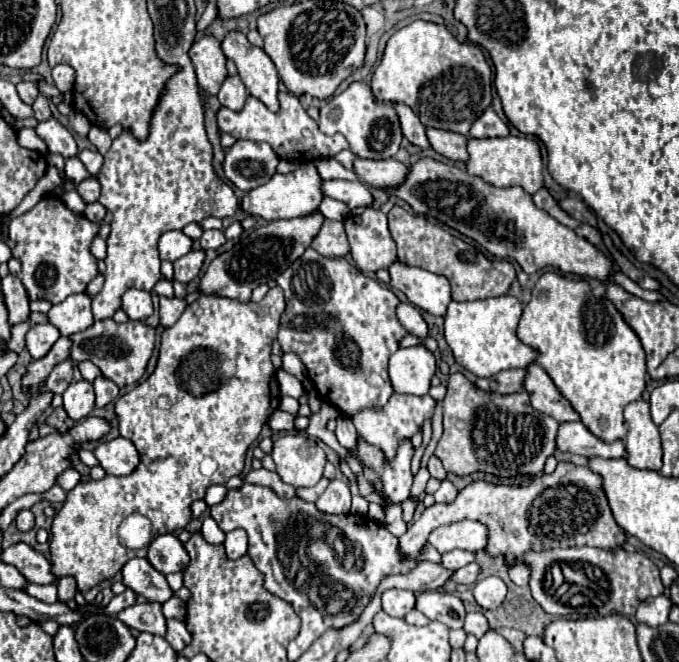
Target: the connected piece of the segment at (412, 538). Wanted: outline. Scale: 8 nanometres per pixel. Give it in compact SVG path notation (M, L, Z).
M560 461L554 473L534 475L528 483L522 485L472 481L458 493L452 503L434 503L426 507L420 519L412 523L400 537L400 549L408 555L408 559L416 559L430 531L466 519L486 525L488 543L484 551L490 557L502 557L508 563L508 575L516 585L528 585L530 581L532 567L518 561L528 551L582 545L618 551L626 543L626 533L612 517L612 509L602 489L602 477L590 467L578 467L574 463Z

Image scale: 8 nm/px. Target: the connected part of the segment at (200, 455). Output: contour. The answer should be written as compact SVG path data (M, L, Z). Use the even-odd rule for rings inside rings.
M278 285L272 287L260 303L242 303L226 297L204 295L190 303L182 317L164 331L156 371L116 401L120 435L134 443L140 453L140 465L126 477L106 475L100 481L80 481L68 493L64 507L58 511L52 523L50 553L52 571L56 577L76 577L78 591L82 593L106 579L112 579L126 561L144 557L144 551L126 549L118 537L118 527L130 513L148 517L154 533L158 535L174 533L190 523L190 503L204 499L210 485L224 485L230 477L242 475L248 447L256 441L264 421L268 421L268 417L280 405L280 389L270 361L270 351L284 307L284 293ZM182 381L216 381L216 389L196 397L182 387Z

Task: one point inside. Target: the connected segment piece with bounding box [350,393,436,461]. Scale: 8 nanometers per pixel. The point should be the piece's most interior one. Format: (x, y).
(402, 417)

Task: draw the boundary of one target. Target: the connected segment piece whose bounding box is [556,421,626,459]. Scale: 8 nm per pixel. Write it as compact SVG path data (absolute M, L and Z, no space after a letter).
M564 421L560 423L556 435L556 449L562 453L576 453L584 457L624 457L624 441L616 441L612 445L594 437L580 421Z

